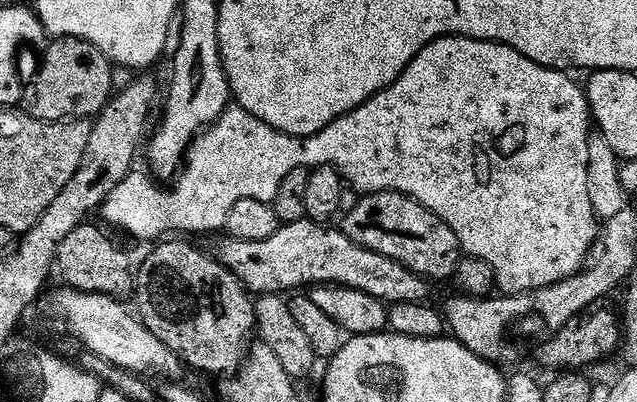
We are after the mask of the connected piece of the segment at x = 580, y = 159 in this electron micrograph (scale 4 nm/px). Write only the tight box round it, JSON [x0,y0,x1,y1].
[100,35,600,295]

